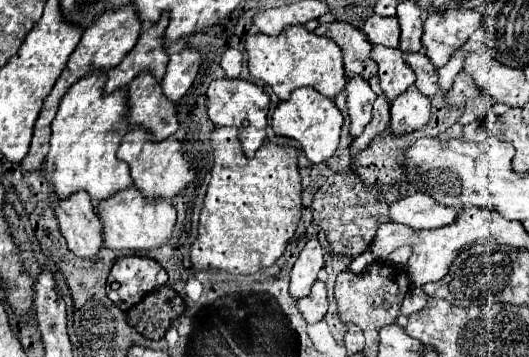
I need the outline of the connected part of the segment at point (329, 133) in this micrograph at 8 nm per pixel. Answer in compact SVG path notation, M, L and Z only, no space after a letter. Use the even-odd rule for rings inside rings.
M296 88L292 96L278 104L278 108L272 114L272 128L278 136L288 136L300 142L302 150L306 152L308 160L314 164L320 164L328 160L340 142L340 130L342 130L342 112L336 108L336 104L330 98L324 98L320 92L312 88Z

